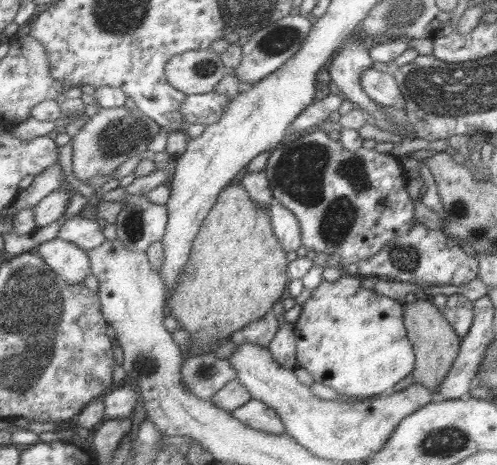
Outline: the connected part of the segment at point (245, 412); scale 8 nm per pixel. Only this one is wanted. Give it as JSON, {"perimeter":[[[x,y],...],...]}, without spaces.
{"perimeter":[[[250,399],[244,406],[230,413],[250,428],[270,434],[286,433],[284,421],[280,419],[280,415],[260,400]]]}

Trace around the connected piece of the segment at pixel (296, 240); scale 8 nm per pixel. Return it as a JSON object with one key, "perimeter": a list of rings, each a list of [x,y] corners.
{"perimeter":[[[279,201],[269,209],[274,237],[280,242],[284,253],[297,251],[302,247],[301,229],[296,216]]]}

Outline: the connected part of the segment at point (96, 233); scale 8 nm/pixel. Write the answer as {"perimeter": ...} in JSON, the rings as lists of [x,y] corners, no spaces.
{"perimeter":[[[76,215],[66,220],[58,238],[68,240],[90,253],[92,249],[101,247],[106,242],[102,231],[96,220]]]}

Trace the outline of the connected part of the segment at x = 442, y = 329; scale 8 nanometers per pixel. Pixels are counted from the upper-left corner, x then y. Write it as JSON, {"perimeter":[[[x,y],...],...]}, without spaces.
{"perimeter":[[[419,297],[415,302],[404,302],[404,323],[408,338],[416,352],[414,381],[426,386],[432,395],[438,392],[438,386],[444,382],[448,370],[452,368],[458,350],[461,347],[461,336],[456,334],[454,328],[445,320],[439,308],[436,308],[427,297]]]}

